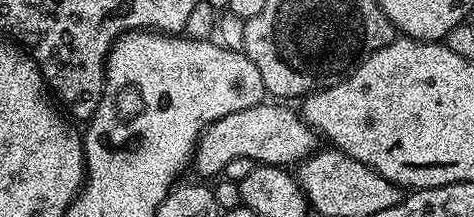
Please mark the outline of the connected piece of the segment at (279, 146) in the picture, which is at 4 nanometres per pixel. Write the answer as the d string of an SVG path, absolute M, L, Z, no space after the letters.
M261 102L250 106L246 112L226 114L225 119L218 118L209 128L205 128L194 153L194 168L196 164L196 172L200 175L197 177L216 178L223 173L230 158L250 158L265 164L296 166L317 151L317 136L295 107L289 107L284 102Z

